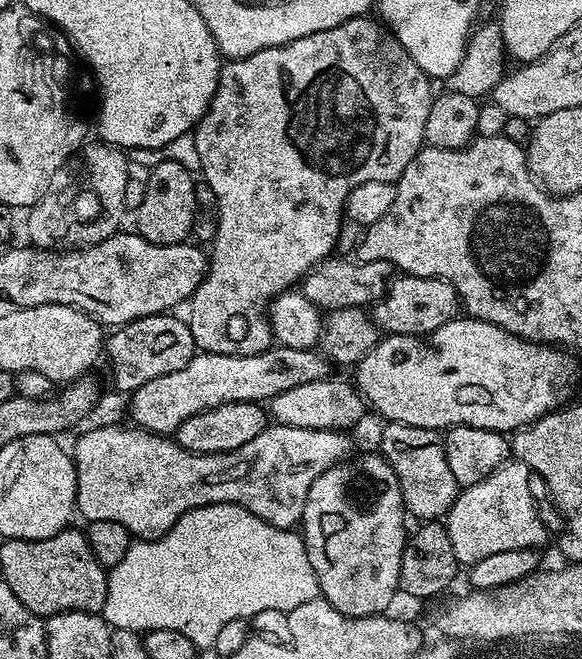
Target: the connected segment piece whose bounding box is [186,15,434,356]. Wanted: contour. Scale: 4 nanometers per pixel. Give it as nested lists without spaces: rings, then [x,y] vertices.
[[[367,15],[356,16],[330,30],[318,30],[314,34],[306,34],[306,38],[258,50],[258,54],[250,54],[241,60],[228,60],[219,65],[220,77],[216,93],[212,95],[212,105],[194,129],[198,169],[200,168],[217,206],[220,207],[220,221],[216,224],[216,237],[212,240],[212,252],[210,248],[208,256],[208,272],[186,304],[188,329],[200,352],[249,356],[273,347],[272,323],[268,320],[268,309],[272,300],[299,285],[311,268],[335,253],[332,251],[340,240],[340,223],[346,220],[345,204],[348,195],[355,187],[366,182],[393,183],[399,180],[406,166],[410,166],[410,162],[425,143],[426,118],[430,115],[430,106],[434,99],[433,81],[420,69],[418,62],[414,62],[414,58],[406,54],[406,50],[383,23],[368,19],[372,18]]]

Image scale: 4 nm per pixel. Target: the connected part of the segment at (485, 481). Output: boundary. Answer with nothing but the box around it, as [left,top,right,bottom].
[446,462,548,565]

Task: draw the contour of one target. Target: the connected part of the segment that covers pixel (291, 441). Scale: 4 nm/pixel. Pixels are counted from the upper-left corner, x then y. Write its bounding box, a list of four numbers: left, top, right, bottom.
[70,422,352,540]

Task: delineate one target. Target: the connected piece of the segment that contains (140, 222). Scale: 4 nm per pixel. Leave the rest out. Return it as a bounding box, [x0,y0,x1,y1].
[134,162,196,244]

